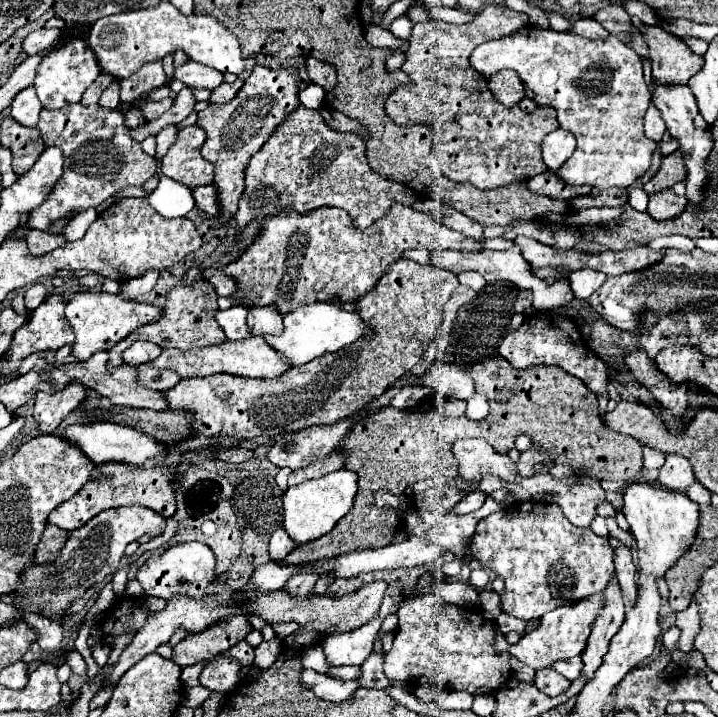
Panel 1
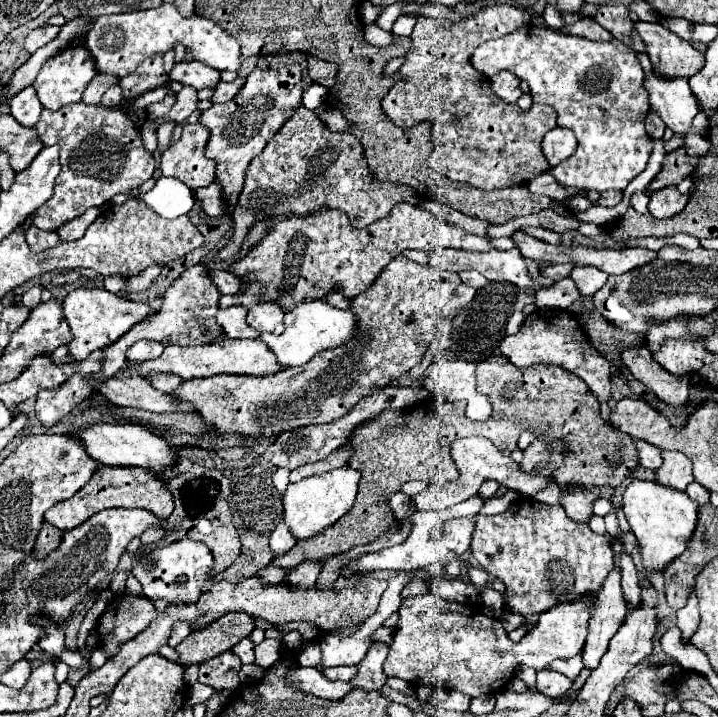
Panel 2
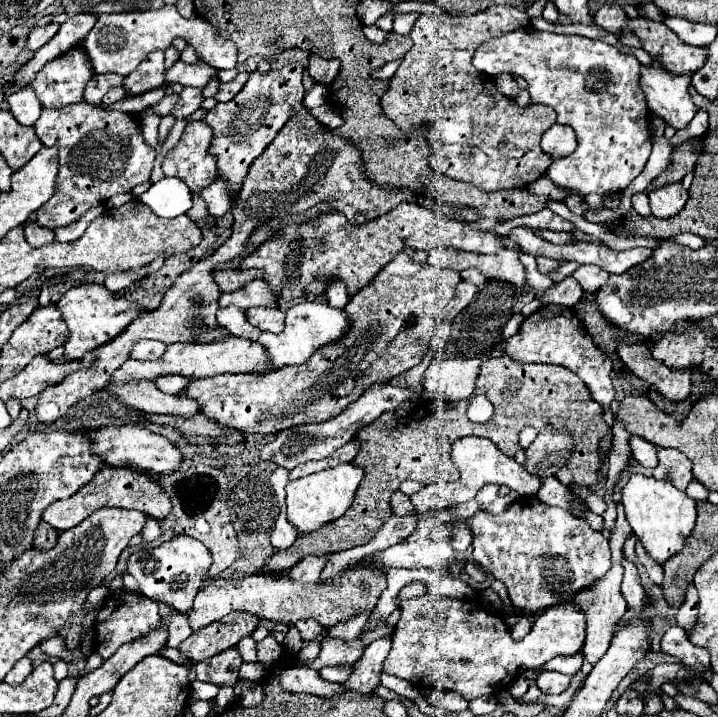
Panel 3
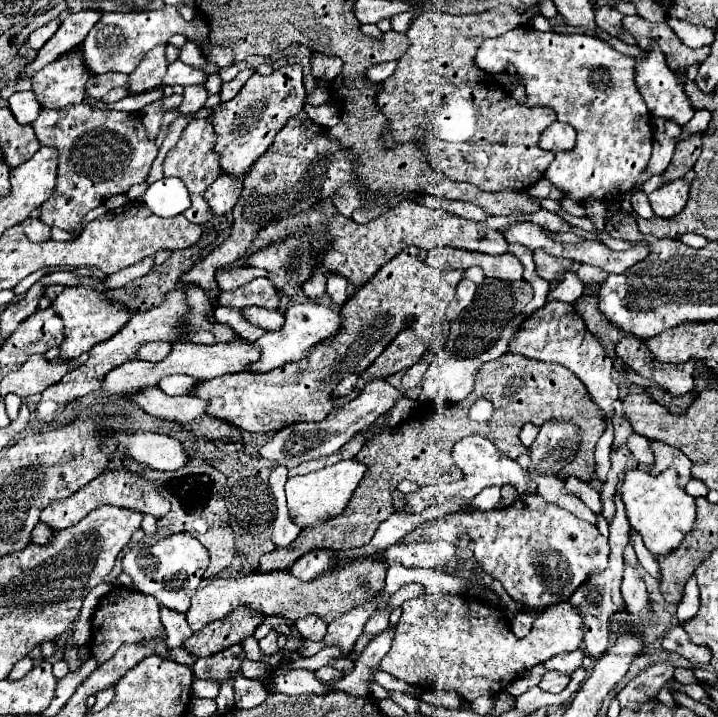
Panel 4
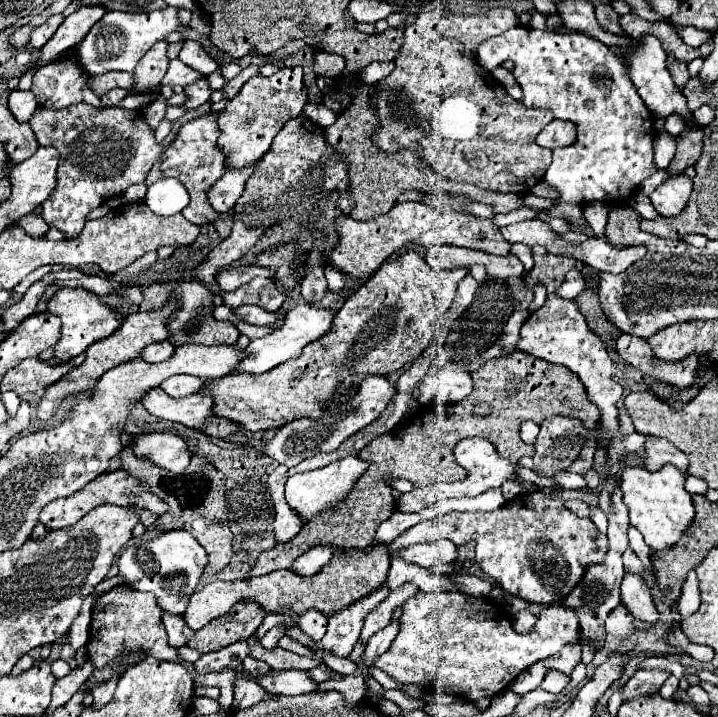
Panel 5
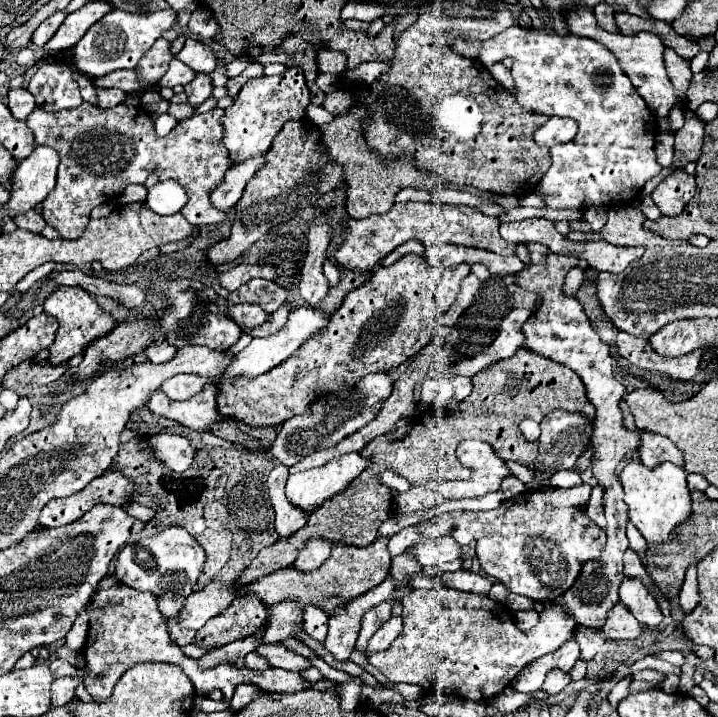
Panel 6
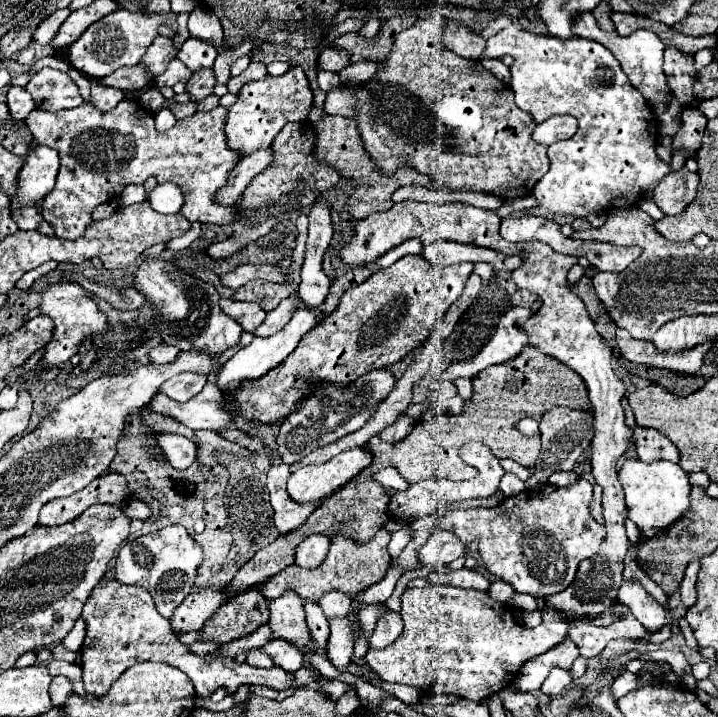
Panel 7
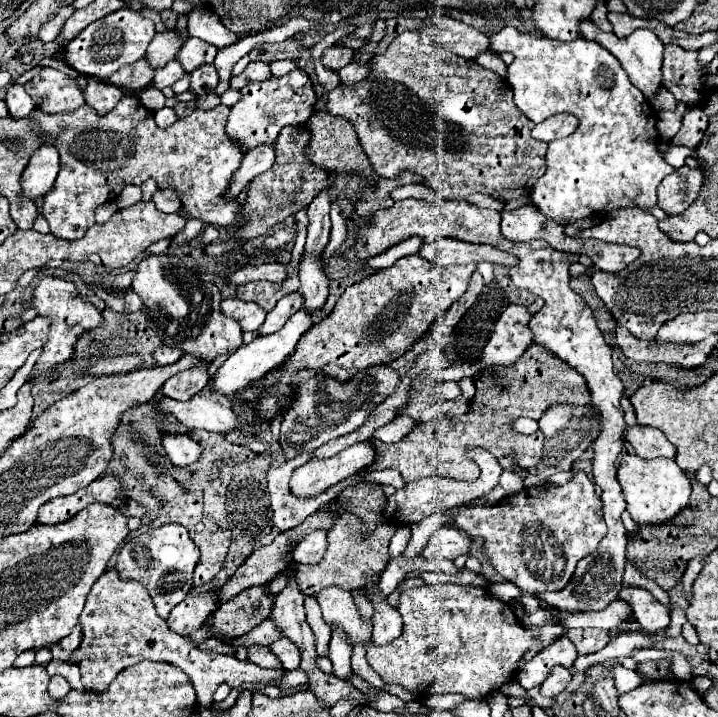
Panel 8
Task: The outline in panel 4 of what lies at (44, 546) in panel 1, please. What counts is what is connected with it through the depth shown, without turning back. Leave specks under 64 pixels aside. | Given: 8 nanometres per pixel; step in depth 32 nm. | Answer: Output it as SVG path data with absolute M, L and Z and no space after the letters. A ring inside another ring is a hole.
M38 522L36 528L32 530L32 542L38 542L38 544L46 544L48 538L50 538L52 530L44 524L44 522Z

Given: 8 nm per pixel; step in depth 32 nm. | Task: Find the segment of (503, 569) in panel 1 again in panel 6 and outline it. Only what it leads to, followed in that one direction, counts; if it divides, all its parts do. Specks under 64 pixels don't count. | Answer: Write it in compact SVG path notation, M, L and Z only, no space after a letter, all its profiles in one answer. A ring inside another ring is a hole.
M582 482L574 488L540 488L518 494L488 512L446 512L430 526L408 526L394 534L388 542L390 556L402 554L408 546L422 540L426 534L452 534L461 545L476 541L478 560L488 576L498 578L514 594L530 596L532 600L552 600L564 594L576 580L582 562L600 556L606 532L596 526L584 510L590 500L592 486Z

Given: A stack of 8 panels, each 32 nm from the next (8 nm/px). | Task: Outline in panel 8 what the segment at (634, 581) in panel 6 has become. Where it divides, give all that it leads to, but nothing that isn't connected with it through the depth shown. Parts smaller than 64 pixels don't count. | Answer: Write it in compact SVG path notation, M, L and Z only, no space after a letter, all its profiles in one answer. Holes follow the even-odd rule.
M622 588L620 598L632 604L632 614L646 632L662 632L670 626L670 610L644 588Z

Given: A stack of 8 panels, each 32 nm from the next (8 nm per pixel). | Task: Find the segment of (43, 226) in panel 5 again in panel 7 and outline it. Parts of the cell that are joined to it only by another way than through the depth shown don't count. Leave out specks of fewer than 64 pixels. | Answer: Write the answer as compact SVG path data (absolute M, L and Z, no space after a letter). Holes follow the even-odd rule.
M30 204L26 208L12 208L12 220L18 224L20 230L36 230L42 222L42 216L38 214L36 206Z

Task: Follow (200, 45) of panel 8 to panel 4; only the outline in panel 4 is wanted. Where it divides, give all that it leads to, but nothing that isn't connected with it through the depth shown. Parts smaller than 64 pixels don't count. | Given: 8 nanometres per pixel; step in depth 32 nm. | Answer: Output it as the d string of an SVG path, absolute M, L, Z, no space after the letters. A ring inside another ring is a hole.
M190 40L182 46L182 50L180 50L180 60L182 60L184 64L188 64L188 66L192 66L192 68L200 68L200 70L204 70L204 72L208 72L208 74L214 74L214 72L218 70L218 66L212 64L212 62L206 58L206 54L200 50L200 46L196 46L196 42L190 42Z

